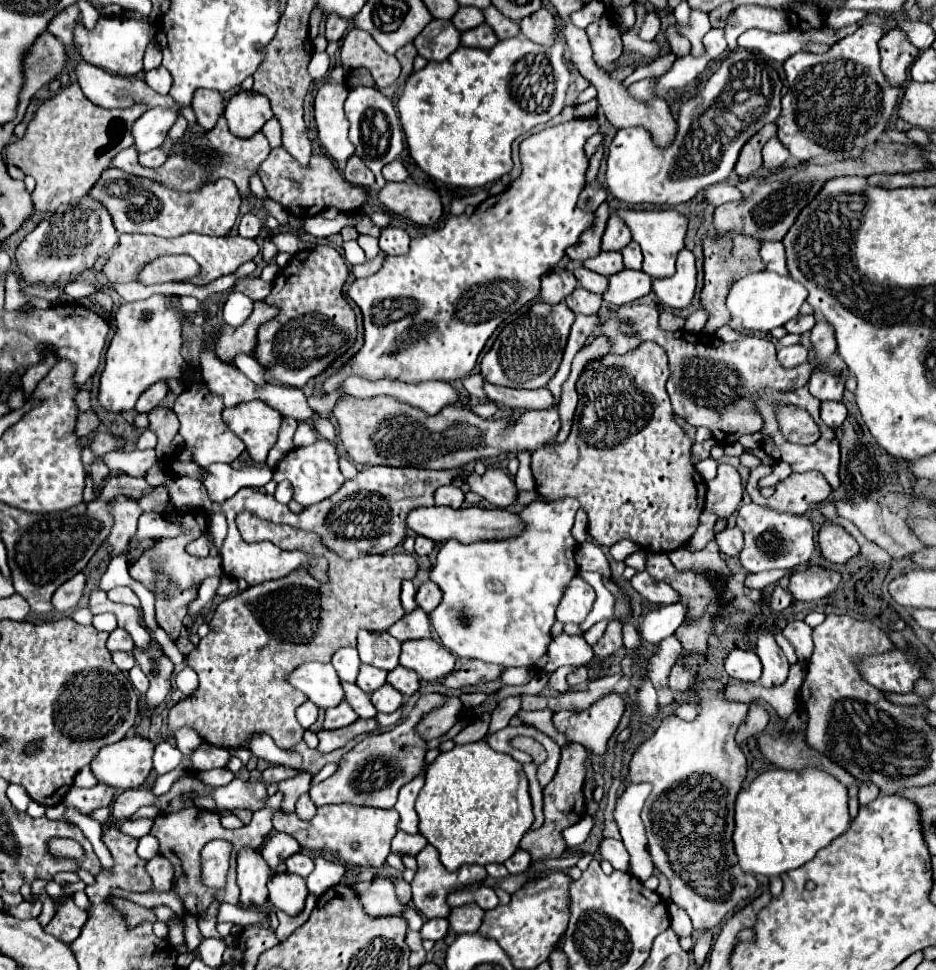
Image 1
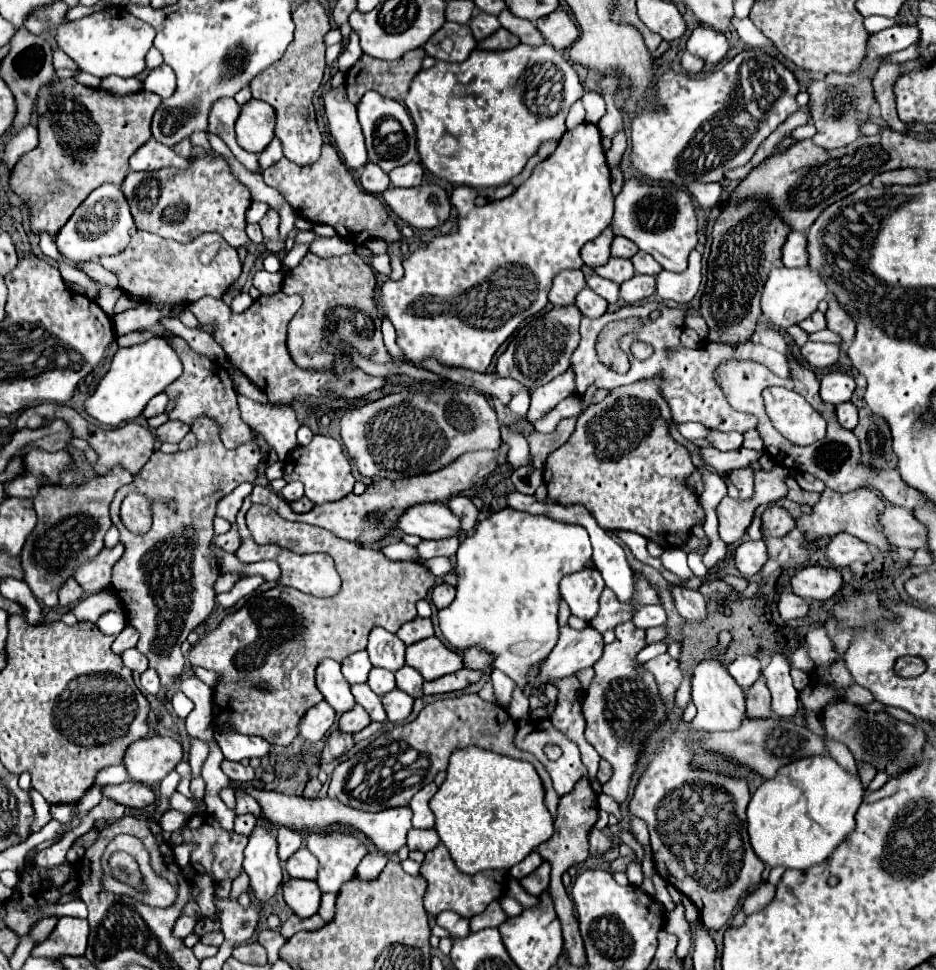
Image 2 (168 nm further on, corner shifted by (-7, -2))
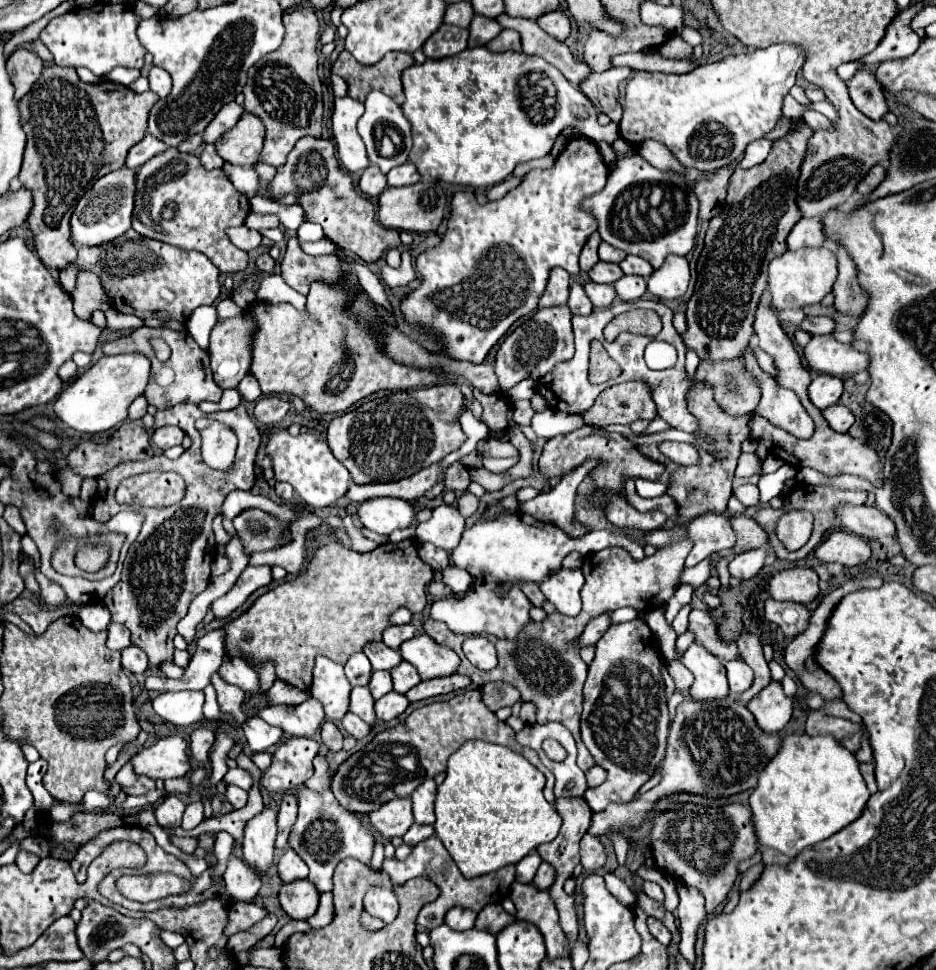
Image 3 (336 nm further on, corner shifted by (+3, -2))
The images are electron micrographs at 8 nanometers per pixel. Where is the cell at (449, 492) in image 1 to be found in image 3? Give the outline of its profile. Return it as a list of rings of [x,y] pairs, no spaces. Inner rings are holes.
[[[442,504],[432,512],[432,518],[424,524],[418,524],[416,538],[420,542],[432,542],[438,548],[454,550],[464,532],[464,516],[456,506]]]

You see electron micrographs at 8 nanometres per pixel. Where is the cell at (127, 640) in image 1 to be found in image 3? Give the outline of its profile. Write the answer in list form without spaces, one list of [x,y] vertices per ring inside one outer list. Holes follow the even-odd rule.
[[[112,622],[110,626],[108,626],[108,648],[110,650],[124,650],[124,648],[128,648],[132,642],[130,642],[130,632],[128,632],[128,628],[124,626],[124,624],[116,624],[116,622]]]

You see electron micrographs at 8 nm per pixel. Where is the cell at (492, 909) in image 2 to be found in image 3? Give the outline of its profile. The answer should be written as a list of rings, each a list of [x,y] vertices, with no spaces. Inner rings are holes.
[[[488,904],[482,912],[478,912],[476,928],[498,934],[504,926],[512,924],[512,920],[516,920],[516,918],[512,914],[508,914],[500,904]]]

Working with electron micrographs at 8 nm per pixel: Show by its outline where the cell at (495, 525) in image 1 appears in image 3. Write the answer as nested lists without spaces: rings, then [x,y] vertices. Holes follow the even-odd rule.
[[[370,498],[356,506],[356,518],[362,528],[392,534],[394,530],[408,528],[416,520],[416,512],[400,498]]]

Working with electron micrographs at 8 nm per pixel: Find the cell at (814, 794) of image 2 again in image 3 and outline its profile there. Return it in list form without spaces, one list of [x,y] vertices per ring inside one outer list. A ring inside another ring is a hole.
[[[794,732],[782,740],[780,752],[758,774],[758,784],[750,796],[758,844],[794,858],[804,848],[852,824],[868,798],[870,792],[858,770],[858,760],[850,750],[840,746],[834,736]]]

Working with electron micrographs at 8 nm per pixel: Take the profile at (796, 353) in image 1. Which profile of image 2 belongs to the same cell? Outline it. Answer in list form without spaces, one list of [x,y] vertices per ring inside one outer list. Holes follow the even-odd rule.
[[[806,342],[800,348],[804,360],[812,368],[826,368],[838,360],[838,344],[824,344],[824,342]]]

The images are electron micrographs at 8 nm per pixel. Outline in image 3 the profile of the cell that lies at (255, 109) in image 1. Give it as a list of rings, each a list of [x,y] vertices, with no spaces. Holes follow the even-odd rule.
[[[246,112],[232,130],[220,136],[220,140],[214,146],[216,152],[226,162],[238,166],[254,166],[260,156],[262,140],[264,140],[264,126],[260,124],[260,118]]]

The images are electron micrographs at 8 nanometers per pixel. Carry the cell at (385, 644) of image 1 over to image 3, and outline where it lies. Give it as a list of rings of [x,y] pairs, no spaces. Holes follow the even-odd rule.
[[[382,642],[366,644],[364,654],[370,658],[370,664],[374,670],[392,670],[402,662],[402,656],[396,650],[384,646]]]

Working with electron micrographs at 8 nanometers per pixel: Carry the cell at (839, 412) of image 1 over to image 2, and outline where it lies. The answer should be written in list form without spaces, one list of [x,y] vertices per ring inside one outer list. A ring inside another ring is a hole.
[[[844,402],[844,404],[838,404],[836,406],[836,416],[838,416],[838,422],[842,428],[846,430],[854,430],[856,424],[858,424],[858,410],[852,402]]]

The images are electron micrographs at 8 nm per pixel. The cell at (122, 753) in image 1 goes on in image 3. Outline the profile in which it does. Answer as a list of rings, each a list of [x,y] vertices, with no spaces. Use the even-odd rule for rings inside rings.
[[[168,736],[158,740],[154,746],[138,752],[130,762],[138,774],[154,780],[182,778],[192,770],[186,748],[188,742],[182,736]]]

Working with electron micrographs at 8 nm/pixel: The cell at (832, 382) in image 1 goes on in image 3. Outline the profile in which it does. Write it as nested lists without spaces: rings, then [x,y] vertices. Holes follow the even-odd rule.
[[[818,374],[810,388],[808,388],[808,396],[812,400],[812,404],[820,410],[836,404],[842,396],[842,380],[836,376],[828,376],[828,374]]]

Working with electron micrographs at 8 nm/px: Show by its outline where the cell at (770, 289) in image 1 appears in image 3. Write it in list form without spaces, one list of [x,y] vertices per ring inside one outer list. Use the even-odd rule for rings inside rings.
[[[798,248],[796,252],[784,252],[782,256],[776,256],[770,262],[770,280],[768,290],[772,294],[772,306],[776,310],[798,310],[808,304],[818,304],[822,298],[832,290],[832,284],[836,282],[836,268],[838,260],[836,254],[826,248]]]

